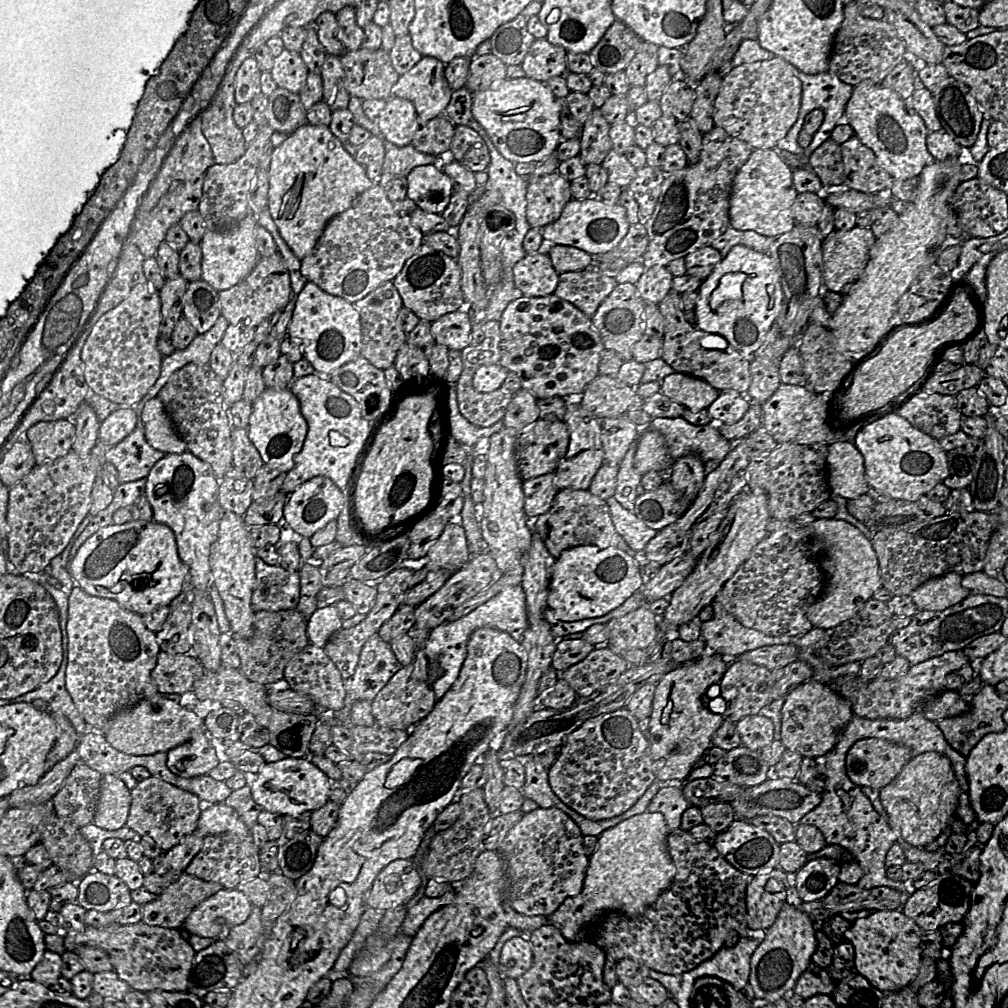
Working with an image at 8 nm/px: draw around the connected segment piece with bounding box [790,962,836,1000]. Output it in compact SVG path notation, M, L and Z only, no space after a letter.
M810 962L790 993L793 992L805 1000L819 994L831 995L835 985L836 982L826 969Z

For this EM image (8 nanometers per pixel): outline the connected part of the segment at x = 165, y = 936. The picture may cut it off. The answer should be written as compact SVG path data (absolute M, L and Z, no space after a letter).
M95 910L86 912L95 921L82 931L69 931L64 934L67 951L74 951L81 945L103 950L113 965L113 971L133 990L143 993L153 990L187 992L195 951L188 940L182 937L181 930L150 926L142 921L129 925L113 924L109 912L102 913Z

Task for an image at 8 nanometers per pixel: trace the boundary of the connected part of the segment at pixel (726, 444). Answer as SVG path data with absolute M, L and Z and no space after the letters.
M682 416L656 417L649 423L648 429L657 430L664 436L672 459L686 454L699 456L704 463L706 476L720 464L734 444L720 434L718 425L714 421L693 425Z

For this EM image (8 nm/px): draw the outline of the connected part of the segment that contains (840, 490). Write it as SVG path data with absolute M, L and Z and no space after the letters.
M834 442L827 450L827 481L831 494L852 499L867 494L864 458L851 442Z

